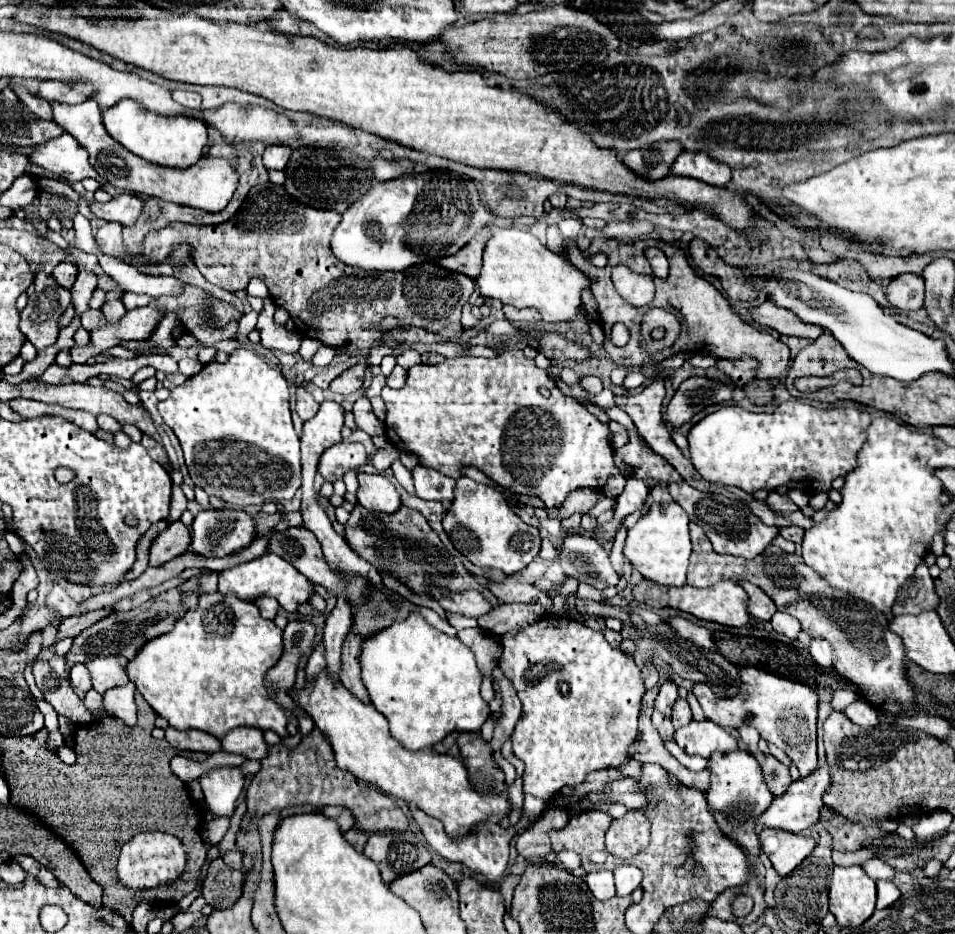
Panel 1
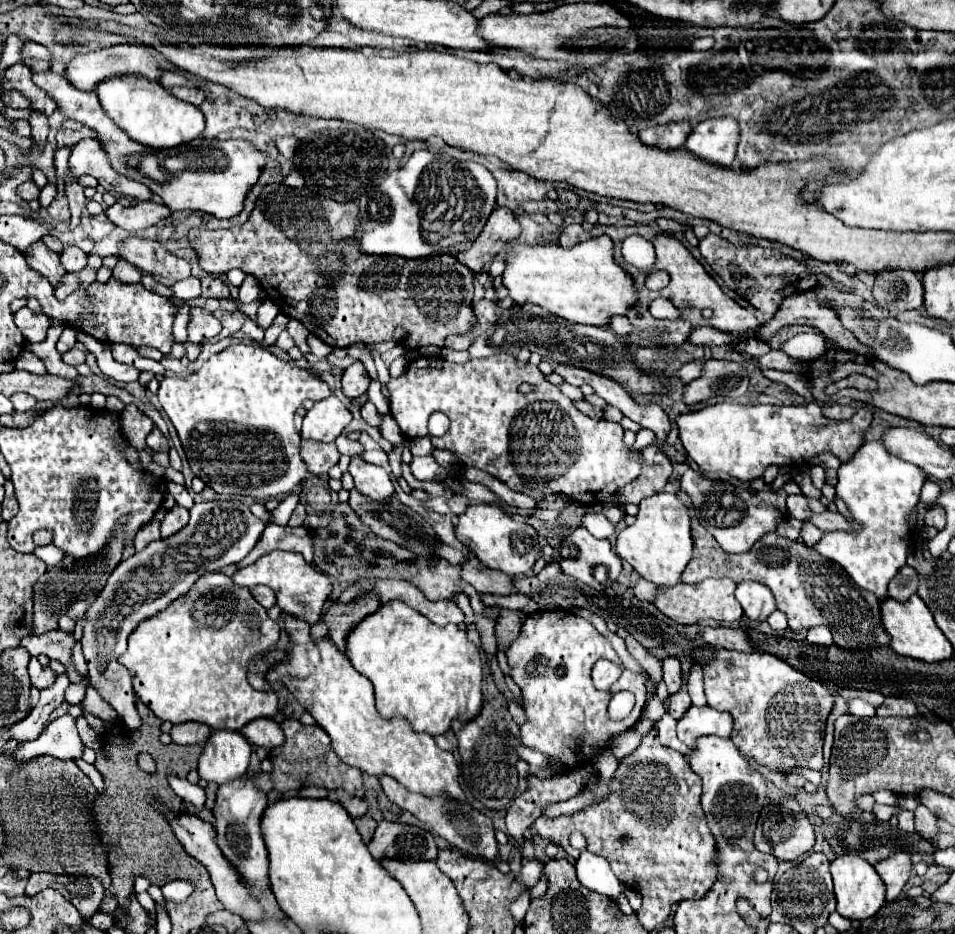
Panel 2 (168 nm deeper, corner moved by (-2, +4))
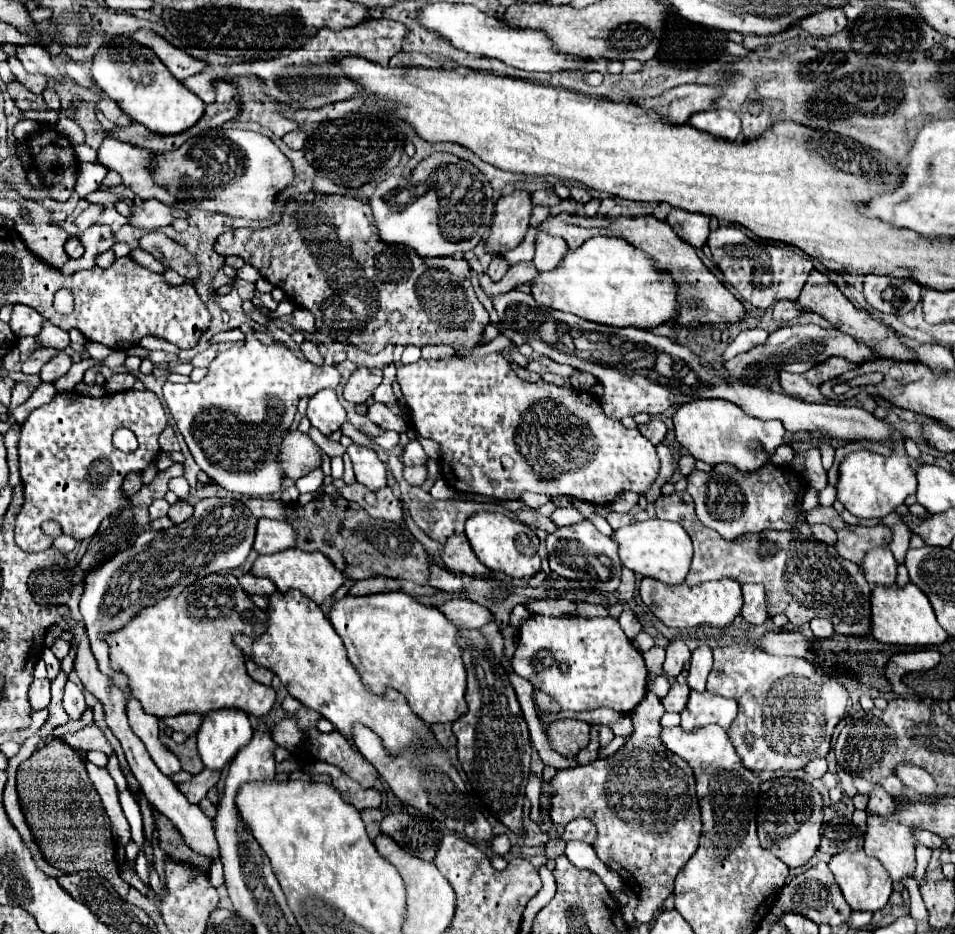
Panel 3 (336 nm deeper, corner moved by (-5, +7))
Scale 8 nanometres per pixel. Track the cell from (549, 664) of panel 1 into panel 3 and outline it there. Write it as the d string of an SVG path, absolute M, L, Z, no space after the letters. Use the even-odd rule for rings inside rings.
M532 615L520 625L518 649L512 657L514 671L528 679L534 689L550 695L562 709L590 711L598 707L612 707L618 713L630 713L646 695L648 669L644 665L642 653L630 643L630 639L620 629L618 621L612 617L584 619L584 617L544 617Z

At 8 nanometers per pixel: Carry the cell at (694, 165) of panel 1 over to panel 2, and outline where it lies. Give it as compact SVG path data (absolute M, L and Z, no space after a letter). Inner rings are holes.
M725 116L697 124L687 136L685 148L707 162L729 166L735 160L737 140L739 124L733 122L731 116Z

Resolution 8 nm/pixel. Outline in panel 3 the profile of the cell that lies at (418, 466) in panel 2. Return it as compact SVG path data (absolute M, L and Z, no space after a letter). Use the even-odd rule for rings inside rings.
M410 441L404 447L402 463L404 465L426 465L428 463L428 455L424 453L424 449L422 449L422 445L418 441Z

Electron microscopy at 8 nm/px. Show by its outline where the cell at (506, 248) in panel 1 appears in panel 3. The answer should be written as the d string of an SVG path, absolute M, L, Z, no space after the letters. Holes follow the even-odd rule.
M602 235L588 239L578 249L570 249L562 257L556 269L538 273L530 281L530 293L540 305L546 305L558 311L568 311L582 319L602 323L602 325L612 325L612 327L640 327L640 329L658 327L662 323L674 321L676 307L678 307L676 289L670 275L660 273L658 265L652 263L646 253L632 247L628 241L620 237L602 237Z

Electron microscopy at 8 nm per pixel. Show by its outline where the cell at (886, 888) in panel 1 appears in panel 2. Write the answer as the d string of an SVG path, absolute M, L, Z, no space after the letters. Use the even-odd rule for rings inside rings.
M897 850L893 856L885 858L885 860L879 860L875 864L875 870L879 872L879 876L883 878L885 886L887 886L887 900L895 900L903 886L907 884L909 876L911 876L911 857L907 852L903 850Z

